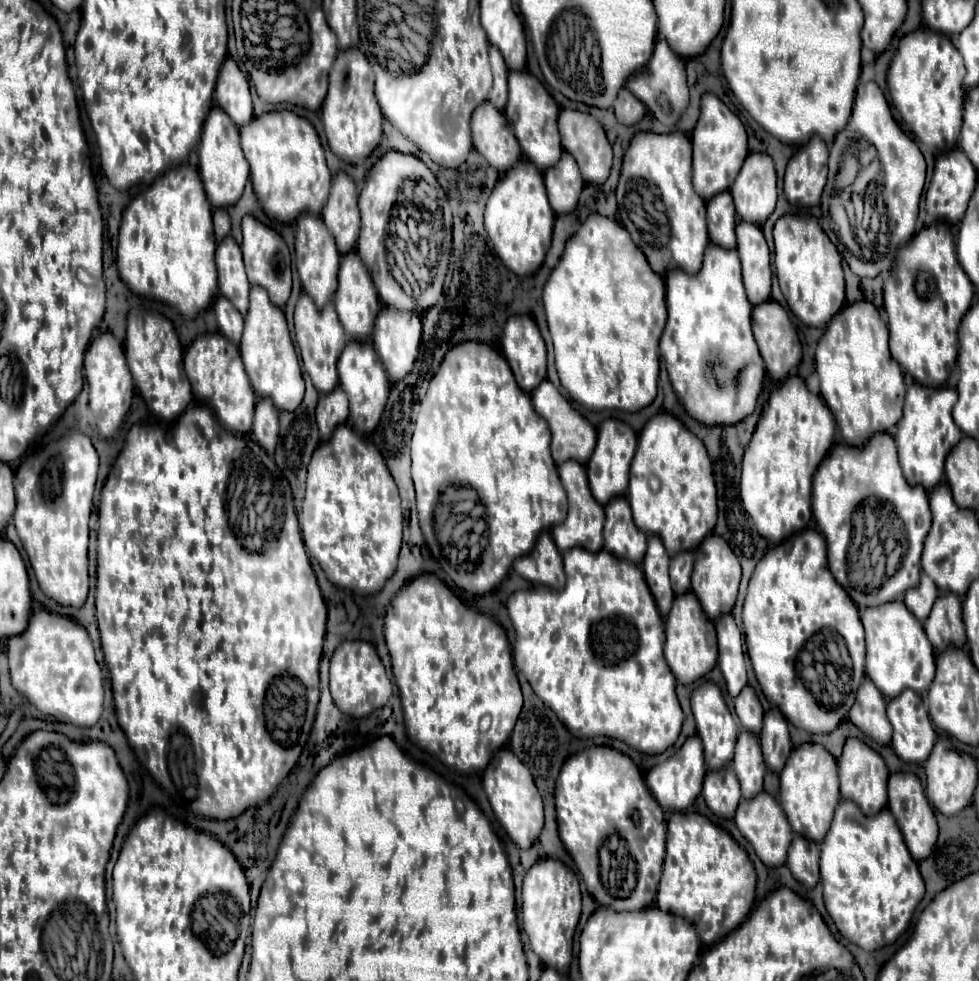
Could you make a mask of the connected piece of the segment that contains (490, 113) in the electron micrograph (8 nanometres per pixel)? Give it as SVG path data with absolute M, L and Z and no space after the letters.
M489 100L475 108L471 132L475 150L479 150L499 172L509 170L521 158L519 142L507 124L507 116L503 116L503 112Z

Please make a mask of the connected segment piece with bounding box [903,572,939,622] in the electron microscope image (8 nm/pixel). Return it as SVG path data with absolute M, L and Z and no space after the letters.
M923 572L923 576L919 578L919 588L911 588L911 592L905 592L903 602L923 622L929 616L937 596L939 588L935 588L935 582Z

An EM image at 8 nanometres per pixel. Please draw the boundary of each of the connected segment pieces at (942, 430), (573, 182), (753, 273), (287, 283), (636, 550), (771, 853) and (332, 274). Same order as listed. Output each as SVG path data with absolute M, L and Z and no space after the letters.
M911 384L907 388L903 418L895 430L895 442L899 452L899 464L909 484L921 484L927 490L935 488L943 480L943 462L949 450L961 440L963 432L959 432L951 408L955 404L955 388L923 388L923 384Z
M563 152L563 160L555 164L555 168L547 168L543 172L545 176L545 186L549 194L551 208L555 214L565 214L571 212L577 204L577 198L583 188L583 178L579 172L579 166L575 164L575 158L569 152Z
M737 222L737 250L743 266L743 282L749 302L761 304L771 296L771 252L757 224Z
M253 214L243 216L241 230L243 230L241 250L243 250L243 260L245 260L249 282L263 286L269 292L271 302L277 304L279 308L283 308L289 298L289 292L291 292L291 256L289 256L287 242L283 240L283 236L279 232L265 226Z
M615 496L615 500L605 508L605 516L605 550L635 564L641 562L647 550L647 534L635 528L627 498Z
M763 790L759 792L759 796L755 796L755 800L741 800L735 812L735 822L741 834L751 842L751 846L755 848L757 856L763 860L765 866L773 868L785 864L787 850L793 840L793 832L791 832L791 824L787 824L787 816L783 816L783 808L779 808L779 802L771 794Z
M299 216L295 222L295 254L297 254L297 272L303 284L303 290L315 300L321 308L331 300L337 290L337 270L339 270L339 252L335 252L335 240L331 240L331 232L323 224L321 216Z

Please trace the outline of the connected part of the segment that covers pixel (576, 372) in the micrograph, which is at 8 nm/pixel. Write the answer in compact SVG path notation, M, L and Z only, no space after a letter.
M597 212L567 240L559 264L543 286L543 306L555 348L555 366L561 386L573 402L589 410L617 408L637 412L653 402L659 376L659 338L667 320L663 278L651 272L647 256L635 248L623 224Z

